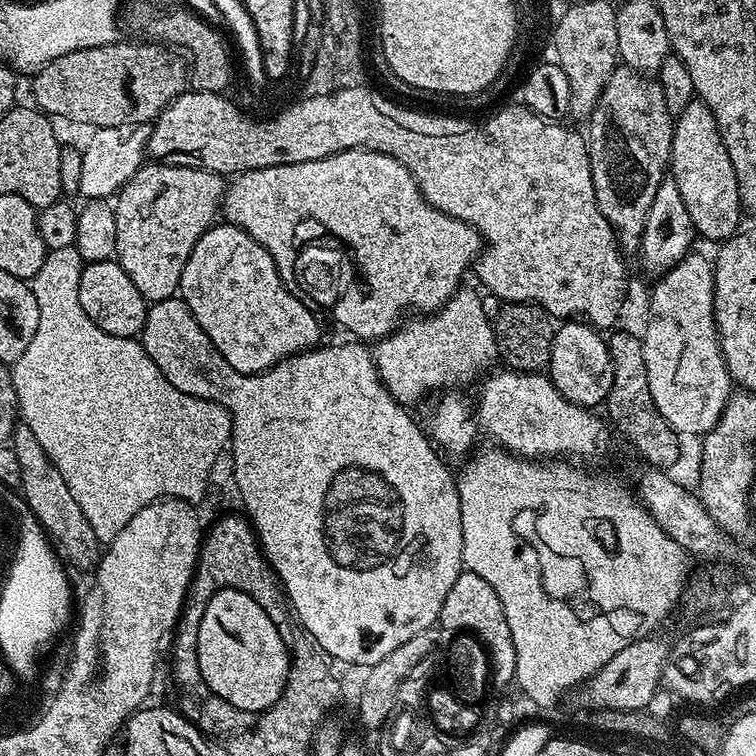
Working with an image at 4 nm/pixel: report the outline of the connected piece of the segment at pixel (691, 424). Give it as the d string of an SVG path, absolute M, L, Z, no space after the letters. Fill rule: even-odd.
M689 254L687 256L684 256L681 260L675 264L671 270L669 270L664 276L659 277L655 281L656 284L652 288L652 313L647 313L646 319L649 322L649 326L646 327L646 332L644 336L642 337L644 341L644 357L646 358L646 379L650 381L650 398L654 398L654 406L658 406L658 414L662 414L662 418L666 418L670 422L670 426L676 431L677 434L685 434L684 432L689 432L690 435L696 436L696 438L703 437L704 433L708 432L710 429L712 429L720 415L722 414L722 410L724 409L724 406L726 402L728 401L729 396L732 395L734 391L734 385L732 383L732 379L730 378L728 371L726 370L726 364L724 362L724 355L722 354L722 350L720 349L720 338L716 335L716 311L714 310L714 274L712 273L714 264L711 259L708 260L704 256L696 256L697 254Z

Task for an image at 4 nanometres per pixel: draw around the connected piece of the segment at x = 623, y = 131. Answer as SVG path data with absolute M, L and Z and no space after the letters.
M618 66L610 74L600 96L596 109L586 121L586 139L588 157L592 163L592 181L598 210L610 222L616 231L616 240L620 243L620 251L625 254L636 254L640 250L642 230L646 226L646 214L650 210L650 202L654 202L654 194L658 186L666 179L672 158L672 125L674 114L666 106L666 98L662 94L659 79L651 75L636 72L627 66Z

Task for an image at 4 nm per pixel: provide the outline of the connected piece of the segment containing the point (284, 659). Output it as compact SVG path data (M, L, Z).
M222 588L218 589L210 598L209 604L206 606L205 614L202 616L201 624L197 626L198 630L198 670L201 671L201 678L203 680L203 687L208 687L208 692L213 696L221 696L231 705L236 706L238 710L253 712L255 714L267 713L268 709L273 708L278 702L278 698L282 694L283 688L286 686L287 674L289 670L289 654L285 644L285 637L280 637L280 632L276 629L276 624L272 621L272 616L259 604L253 597L253 593L243 592L236 588Z

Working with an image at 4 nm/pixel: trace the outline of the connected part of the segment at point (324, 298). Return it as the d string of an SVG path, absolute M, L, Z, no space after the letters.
M365 148L346 150L310 162L283 164L282 166L241 172L225 187L222 216L227 223L246 230L246 234L250 234L250 238L254 238L254 242L258 242L270 254L270 258L274 258L274 266L282 278L286 290L290 294L294 294L294 298L298 298L309 308L319 310L321 313L323 313L322 311L332 312L333 318L342 327L349 328L356 335L353 337L360 342L383 340L384 337L396 331L401 321L409 314L431 314L440 311L441 306L462 287L463 280L460 279L463 278L464 271L467 268L469 271L475 265L476 258L482 251L482 241L476 228L466 222L456 220L453 216L442 214L442 210L430 206L423 194L420 193L418 182L414 182L410 170L406 170L406 166L402 166L402 162L381 152L371 152Z

